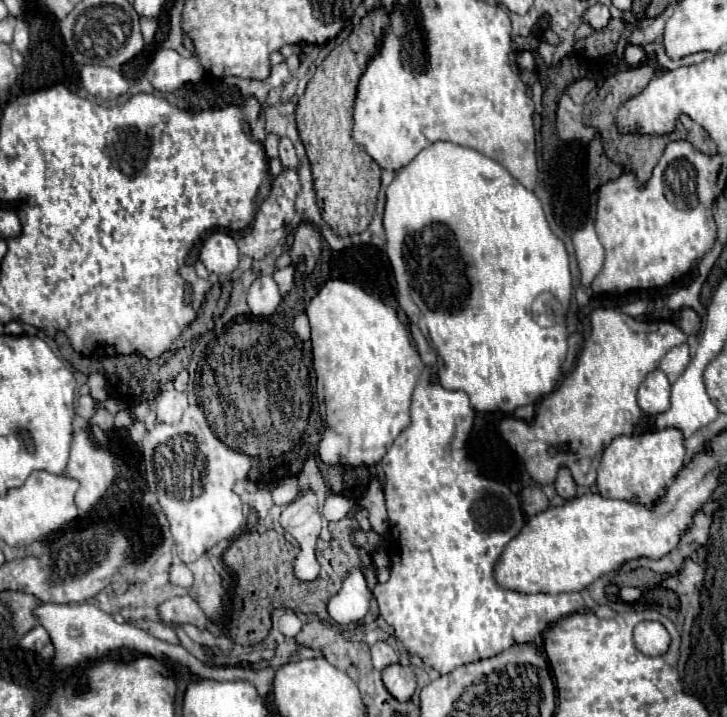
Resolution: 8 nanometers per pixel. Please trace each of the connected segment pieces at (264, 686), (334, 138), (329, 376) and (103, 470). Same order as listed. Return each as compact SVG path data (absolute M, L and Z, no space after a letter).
M38 603L32 613L34 613L36 621L40 625L44 625L44 629L48 629L48 635L52 637L52 643L56 647L54 665L58 669L72 667L72 665L80 663L80 661L84 661L88 657L98 657L98 655L104 655L108 651L128 647L128 649L136 649L136 651L142 651L142 653L150 653L152 657L166 657L170 661L176 661L176 663L188 667L190 671L194 671L200 677L210 677L210 679L216 679L216 681L248 679L258 689L258 693L262 697L268 697L272 693L272 679L274 679L272 669L256 671L256 669L250 669L250 667L206 667L196 657L192 657L186 649L182 649L180 645L170 645L170 643L164 643L160 639L154 639L148 633L144 633L144 631L140 631L140 629L136 629L132 625L120 625L108 613L100 611L94 605L88 605L88 603L80 603L80 605Z
M378 7L361 19L348 39L340 43L316 69L296 107L296 123L308 159L312 163L314 189L322 217L340 237L362 233L376 211L382 169L352 139L352 109L358 81L364 75L364 69L368 67L372 55L378 53L378 45L382 41L382 31L388 25L388 17L390 11Z
M330 279L322 285L322 289L318 291L316 297L312 297L312 301L308 303L306 307L306 315L310 319L310 327L312 327L312 351L314 351L314 373L316 373L316 397L318 399L324 399L326 403L326 435L322 437L320 445L318 445L318 455L320 459L326 463L326 465L350 465L350 467L356 467L356 465L376 465L386 449L392 445L392 441L410 425L410 399L412 399L412 391L416 387L416 381L418 377L422 375L424 371L424 365L420 361L420 355L418 351L414 349L412 345L412 339L410 339L410 331L406 327L406 323L400 319L398 311L390 305L386 305L384 301L380 301L376 295L370 295L366 293L360 285L352 283L352 281L344 281L344 279Z
M78 433L72 441L66 475L80 481L76 505L80 515L84 515L112 485L116 477L114 457L106 447L94 443L88 433Z

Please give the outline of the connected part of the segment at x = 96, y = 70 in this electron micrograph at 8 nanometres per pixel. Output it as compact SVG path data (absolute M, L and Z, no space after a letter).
M84 65L80 71L84 89L100 99L116 99L118 95L128 91L128 81L112 67Z

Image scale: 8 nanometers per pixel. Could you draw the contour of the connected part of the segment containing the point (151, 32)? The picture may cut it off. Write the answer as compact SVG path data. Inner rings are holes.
M140 17L140 25L142 25L142 35L144 35L146 43L152 43L156 34L156 21L148 19L148 17Z

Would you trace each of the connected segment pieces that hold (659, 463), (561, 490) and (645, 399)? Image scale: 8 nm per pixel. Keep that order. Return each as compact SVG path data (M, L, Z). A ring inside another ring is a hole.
M660 429L648 431L642 435L616 437L602 455L598 467L598 491L602 497L610 499L638 499L644 505L650 505L654 499L662 497L666 487L674 481L676 473L684 465L684 435L678 429Z
M560 467L558 477L556 477L556 483L554 483L554 485L556 485L558 495L560 495L560 497L564 497L564 499L572 499L572 497L576 495L576 483L574 483L574 479L572 479L570 469Z
M656 369L640 383L638 405L648 415L658 415L670 407L670 381L664 371Z

